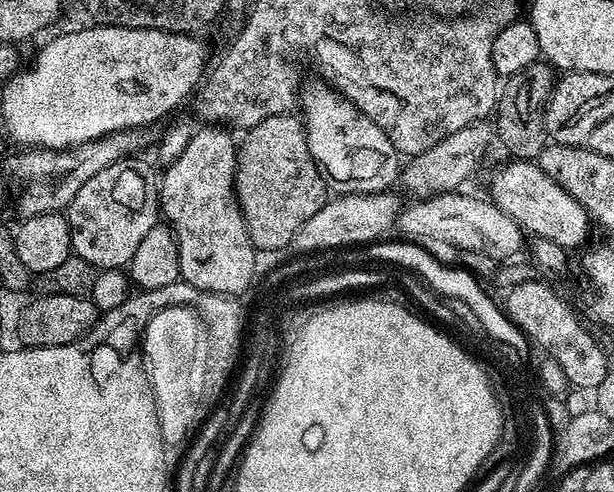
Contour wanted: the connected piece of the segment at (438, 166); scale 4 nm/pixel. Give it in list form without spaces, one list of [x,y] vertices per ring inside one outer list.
[[[479,121],[469,127],[446,136],[435,147],[431,147],[412,158],[403,169],[403,181],[415,193],[414,196],[427,198],[437,193],[456,192],[478,167],[491,141],[494,142],[494,126],[487,121]]]

